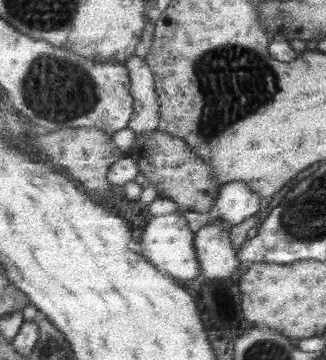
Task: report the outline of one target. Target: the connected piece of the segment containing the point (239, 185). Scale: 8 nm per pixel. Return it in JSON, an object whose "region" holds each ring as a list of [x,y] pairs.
{"region":[[[242,180],[230,182],[221,187],[221,195],[215,204],[214,213],[231,226],[242,224],[250,216],[256,215],[260,208],[264,208],[265,200],[258,196],[248,184]]]}

